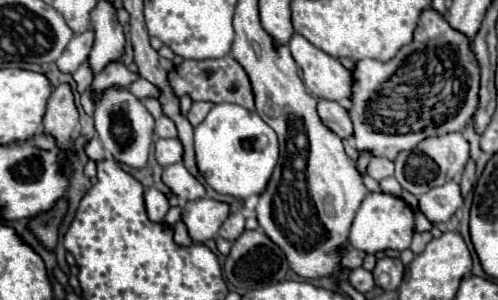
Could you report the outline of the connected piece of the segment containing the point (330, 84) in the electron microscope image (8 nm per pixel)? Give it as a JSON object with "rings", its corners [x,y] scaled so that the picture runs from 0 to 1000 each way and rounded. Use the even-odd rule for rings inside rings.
{"rings":[[[600,113],[584,127],[580,167],[604,220],[608,273],[629,320],[673,340],[697,340],[705,327],[713,287],[709,247],[677,193],[633,160]]]}

